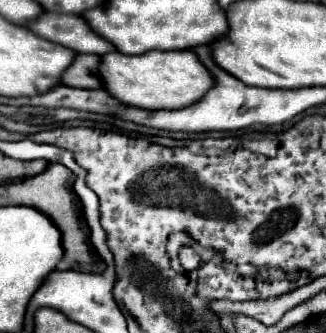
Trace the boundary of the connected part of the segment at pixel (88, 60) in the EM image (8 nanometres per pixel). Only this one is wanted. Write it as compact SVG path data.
M77 54L71 66L61 74L61 84L73 88L99 88L99 78L95 74L97 68L99 68L99 56Z

